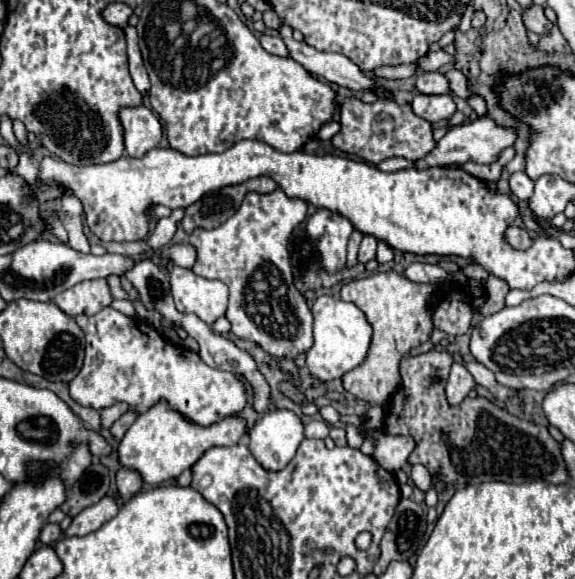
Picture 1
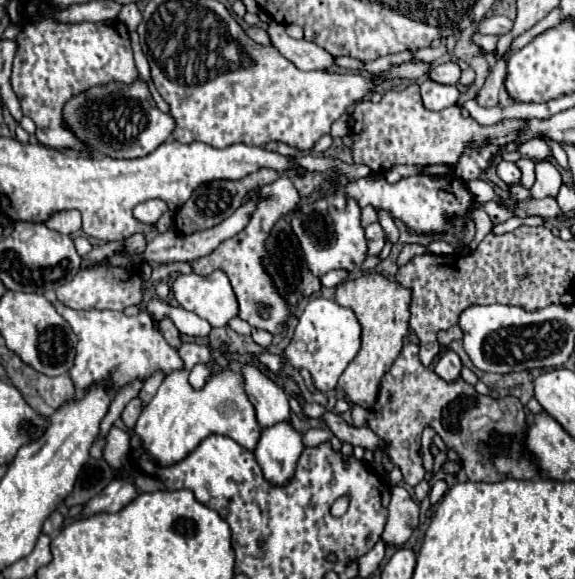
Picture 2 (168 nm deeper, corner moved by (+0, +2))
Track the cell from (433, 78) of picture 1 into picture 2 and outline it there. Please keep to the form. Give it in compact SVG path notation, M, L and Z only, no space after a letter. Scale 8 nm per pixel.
M444 63L444 65L438 65L434 69L430 69L430 79L434 79L436 83L444 83L444 85L456 85L458 79L460 79L460 73L462 69L458 67L458 63Z

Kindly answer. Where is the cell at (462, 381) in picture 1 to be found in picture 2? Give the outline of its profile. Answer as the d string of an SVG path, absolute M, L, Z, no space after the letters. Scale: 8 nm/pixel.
M446 349L446 353L438 359L438 363L434 367L434 371L446 381L454 381L456 377L460 377L460 369L462 369L460 357L452 349Z

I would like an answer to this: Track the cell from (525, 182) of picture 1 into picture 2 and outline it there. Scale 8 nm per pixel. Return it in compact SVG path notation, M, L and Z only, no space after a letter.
M500 161L496 165L496 173L504 183L520 183L520 169L512 161Z

